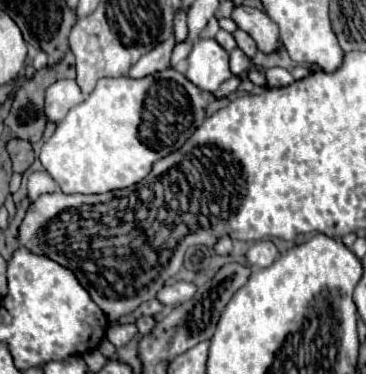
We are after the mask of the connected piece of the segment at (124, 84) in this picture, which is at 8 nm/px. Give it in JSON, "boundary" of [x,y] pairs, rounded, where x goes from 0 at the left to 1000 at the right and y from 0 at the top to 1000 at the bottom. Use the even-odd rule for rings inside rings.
{"boundary":[[[451,184],[391,211],[270,211],[254,249],[227,275],[199,286],[156,334],[156,350],[117,388],[107,420],[172,516],[292,516],[342,505],[396,479],[423,430],[489,398],[511,366],[522,366],[522,356],[533,356],[533,345],[555,329],[560,291],[560,249],[478,184]]]}

